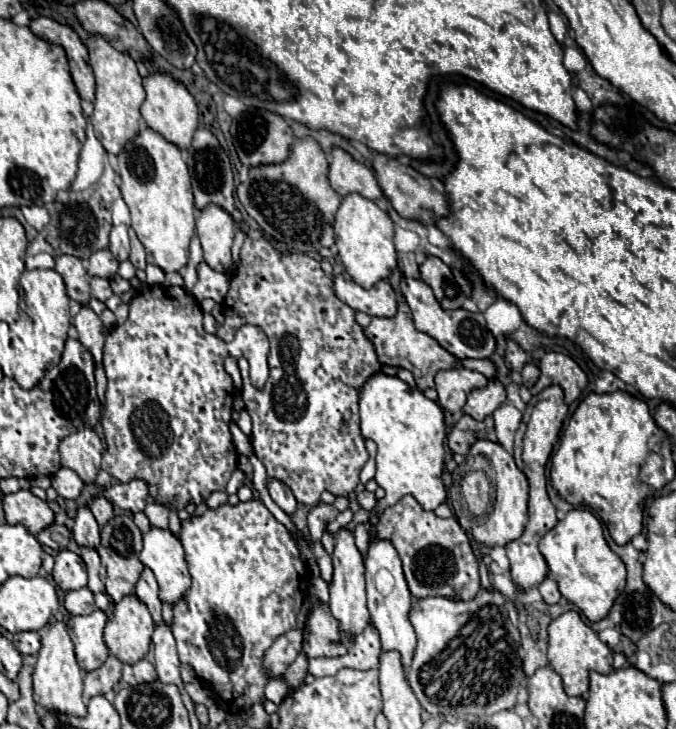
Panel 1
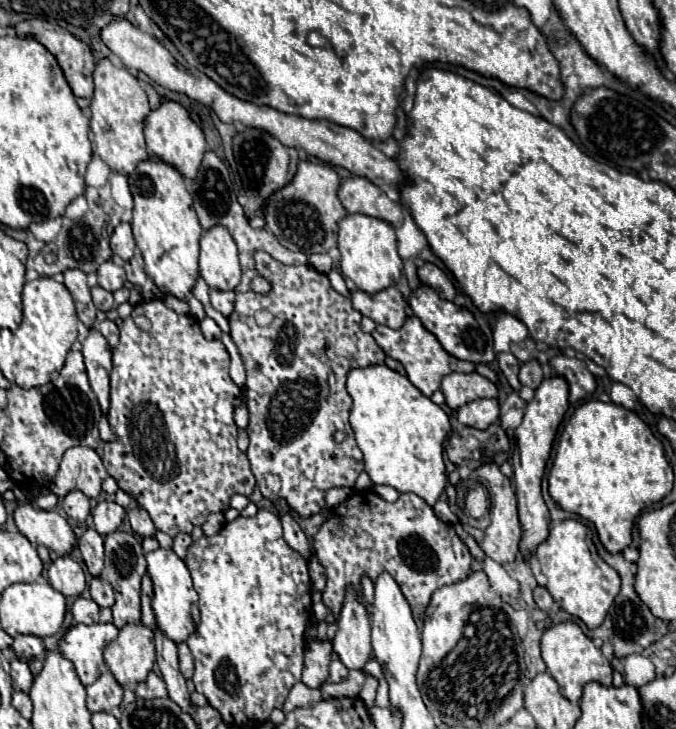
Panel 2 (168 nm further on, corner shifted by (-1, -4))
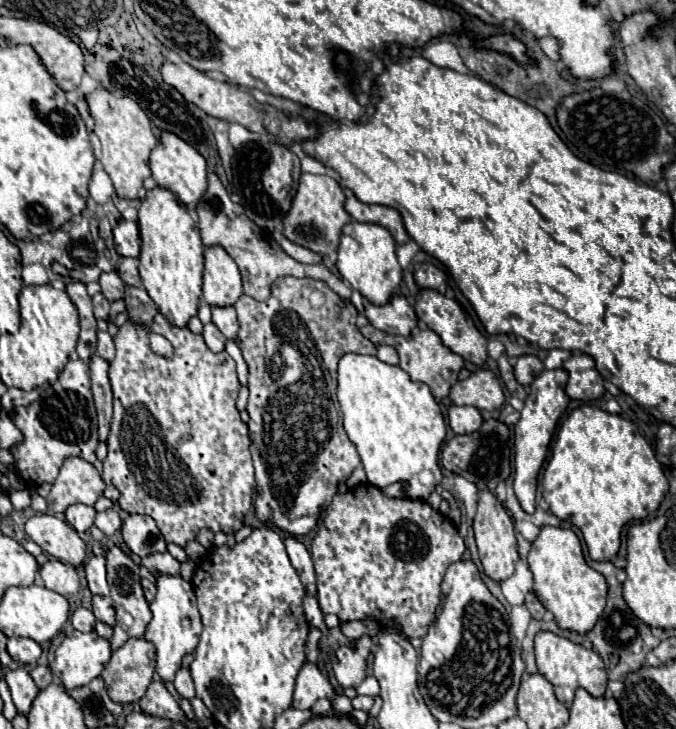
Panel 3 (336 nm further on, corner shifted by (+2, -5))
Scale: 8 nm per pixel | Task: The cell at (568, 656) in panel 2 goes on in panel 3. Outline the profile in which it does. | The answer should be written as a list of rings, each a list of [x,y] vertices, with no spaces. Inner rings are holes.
[[[540,631],[536,635],[536,665],[538,671],[554,685],[556,697],[570,707],[572,699],[574,699],[574,691],[578,687],[586,689],[590,695],[594,697],[602,697],[606,691],[606,683],[608,683],[608,675],[604,669],[604,661],[600,659],[600,655],[592,649],[584,649],[582,645],[572,643],[566,637],[560,637],[552,631]]]

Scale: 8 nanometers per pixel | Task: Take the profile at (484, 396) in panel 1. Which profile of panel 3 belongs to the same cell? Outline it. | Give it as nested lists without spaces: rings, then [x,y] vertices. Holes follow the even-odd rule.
[[[450,405],[448,409],[448,421],[450,427],[456,435],[462,433],[474,433],[480,429],[482,425],[482,413],[476,407],[458,407],[458,405]]]

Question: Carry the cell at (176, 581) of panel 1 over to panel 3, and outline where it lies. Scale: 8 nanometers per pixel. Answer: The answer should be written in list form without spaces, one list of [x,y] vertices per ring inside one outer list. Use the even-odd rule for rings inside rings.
[[[150,571],[156,577],[156,599],[150,603],[152,621],[146,627],[146,639],[154,643],[156,647],[156,671],[162,681],[172,681],[176,671],[180,669],[180,661],[186,653],[192,653],[200,633],[202,633],[202,621],[200,613],[196,609],[196,595],[190,581],[184,581],[180,575],[168,575],[160,571]]]

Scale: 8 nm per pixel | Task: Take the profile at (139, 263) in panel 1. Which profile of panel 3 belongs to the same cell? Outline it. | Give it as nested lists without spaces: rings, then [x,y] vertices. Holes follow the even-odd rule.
[[[122,259],[120,265],[118,265],[118,275],[122,277],[122,281],[126,285],[132,285],[132,287],[142,287],[142,279],[140,279],[140,273],[138,273],[138,259]]]

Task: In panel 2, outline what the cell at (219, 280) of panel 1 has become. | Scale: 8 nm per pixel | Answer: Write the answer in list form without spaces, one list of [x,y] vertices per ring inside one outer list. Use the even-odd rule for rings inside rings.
[[[211,288],[209,290],[209,296],[211,296],[211,304],[217,312],[221,312],[225,318],[231,316],[231,310],[233,310],[233,302],[235,302],[235,292],[221,292],[221,290],[215,290]]]

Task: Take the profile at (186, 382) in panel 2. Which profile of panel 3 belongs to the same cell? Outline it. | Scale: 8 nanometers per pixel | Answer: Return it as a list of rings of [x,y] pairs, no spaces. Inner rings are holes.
[[[160,311],[152,325],[126,321],[114,337],[114,345],[116,357],[110,361],[114,417],[106,441],[108,455],[104,459],[102,479],[106,485],[112,483],[120,491],[120,509],[152,517],[166,543],[176,543],[180,547],[194,539],[204,527],[214,533],[238,531],[242,527],[244,513],[252,505],[256,479],[250,457],[248,427],[240,421],[240,413],[236,409],[240,383],[234,359],[226,351],[210,351],[202,335],[192,333],[188,327],[174,327]],[[150,333],[160,333],[172,343],[172,357],[156,355],[150,349]]]

